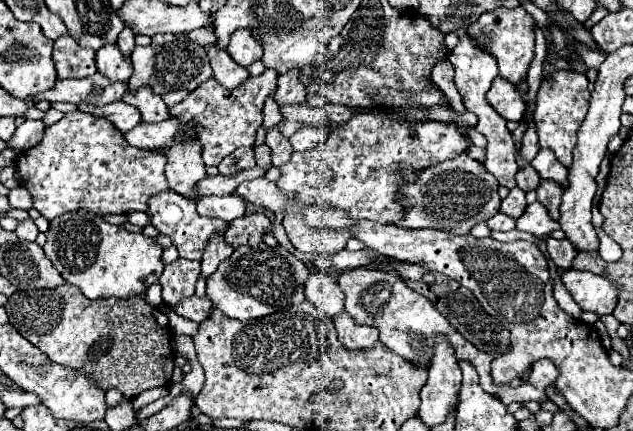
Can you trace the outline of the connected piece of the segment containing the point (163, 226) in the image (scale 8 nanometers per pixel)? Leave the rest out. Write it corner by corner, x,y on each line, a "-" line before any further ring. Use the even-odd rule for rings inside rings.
171,189
163,191
163,193
157,193
155,197
151,197
151,201
147,205
147,215
151,219
151,225
143,227
141,233
147,235
147,237
157,237
159,233
167,235
173,241
173,245
177,247
179,257
183,257
183,259
201,261
203,249
207,247
207,241
215,233
225,233
225,229
227,229
225,221
215,221
213,217
201,217
195,211
195,201
193,199
179,197
179,193
175,193

